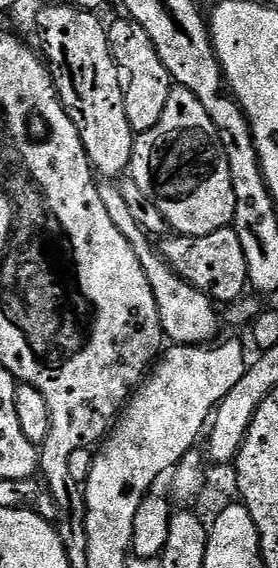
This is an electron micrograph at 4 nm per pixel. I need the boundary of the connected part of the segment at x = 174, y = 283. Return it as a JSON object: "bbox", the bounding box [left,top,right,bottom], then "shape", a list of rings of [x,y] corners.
{"bbox":[99,183,218,346],"shape":[[[99,183],[100,202],[104,202],[104,210],[108,210],[108,218],[116,225],[116,230],[128,238],[128,246],[136,250],[136,258],[140,258],[140,266],[144,266],[144,274],[148,278],[148,286],[152,286],[152,294],[156,298],[156,306],[160,314],[162,330],[167,341],[175,345],[193,344],[206,346],[218,332],[218,312],[215,301],[205,296],[200,290],[196,290],[184,278],[180,278],[173,272],[169,264],[162,259],[159,249],[152,245],[151,237],[140,226],[136,226],[136,218],[128,210],[122,197],[122,189],[117,183]]]}

